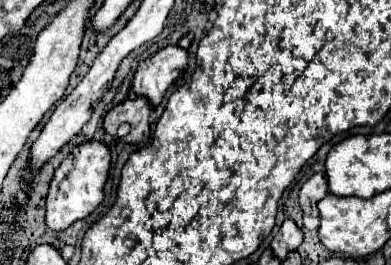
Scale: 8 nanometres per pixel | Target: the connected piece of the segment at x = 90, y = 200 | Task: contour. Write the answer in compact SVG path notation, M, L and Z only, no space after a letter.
M99 141L81 143L67 155L67 159L55 169L55 177L49 185L47 215L45 215L47 229L63 231L71 223L85 219L91 211L99 207L99 203L103 201L103 189L109 175L109 165L111 165L111 153L105 147L105 143Z

